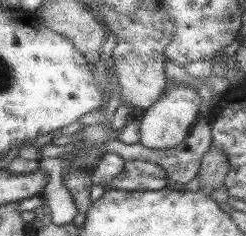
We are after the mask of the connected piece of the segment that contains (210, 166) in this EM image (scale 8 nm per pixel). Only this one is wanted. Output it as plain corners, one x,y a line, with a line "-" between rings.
210,145
209,149
201,157
197,178
199,186
202,186
201,191
207,196
211,196
214,189
223,188
223,180
230,165
223,155
223,151
215,145

